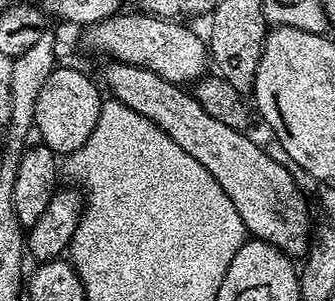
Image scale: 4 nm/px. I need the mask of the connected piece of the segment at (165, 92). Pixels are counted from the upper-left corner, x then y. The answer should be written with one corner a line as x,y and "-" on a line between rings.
116,61
108,65
104,83
107,91
109,86
108,94
152,120
175,145
191,153
215,177
223,193
231,197
231,205
239,209
239,217
243,217
243,225
252,238
270,243
290,257
305,255
311,246
309,207
293,180
294,172
280,158
272,159
255,140
248,139
246,132
231,129
231,125
223,125
223,121
211,117
184,86
135,65

